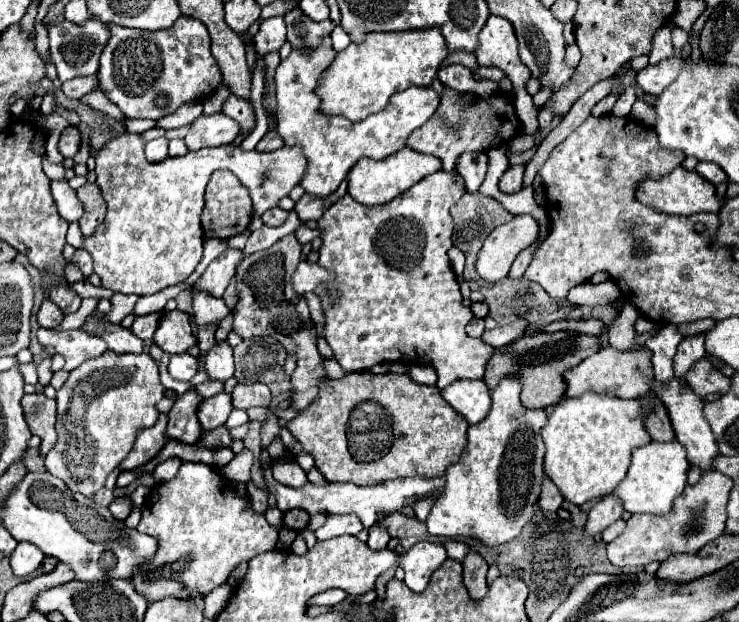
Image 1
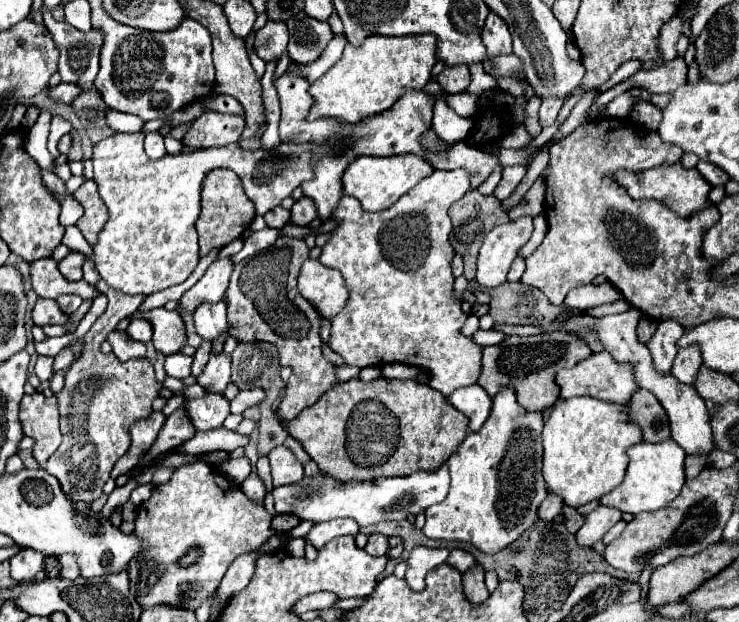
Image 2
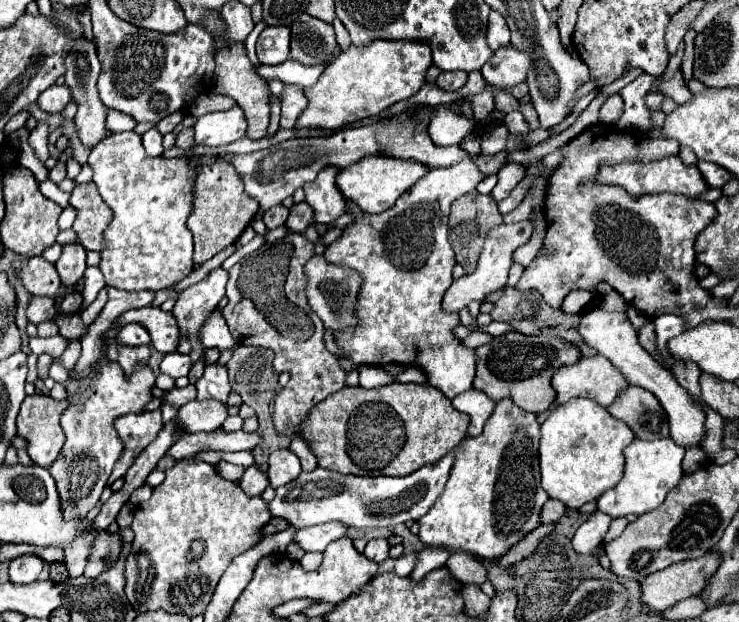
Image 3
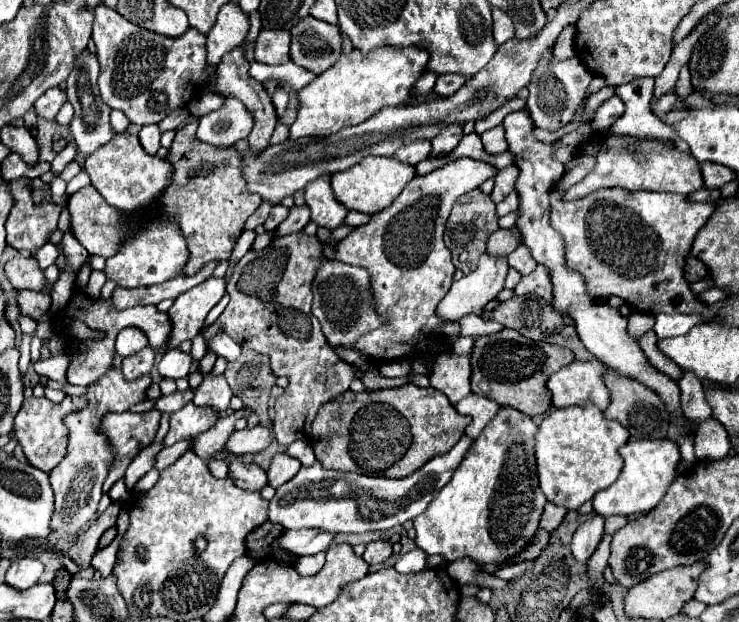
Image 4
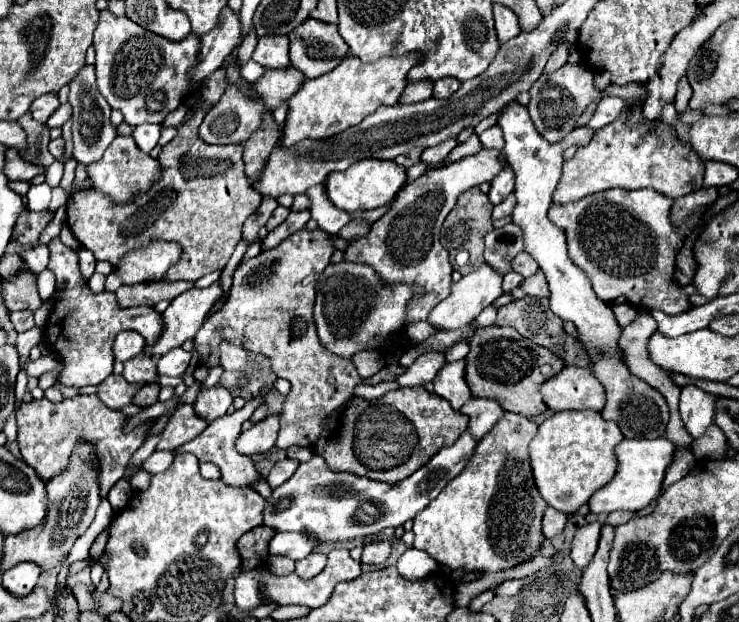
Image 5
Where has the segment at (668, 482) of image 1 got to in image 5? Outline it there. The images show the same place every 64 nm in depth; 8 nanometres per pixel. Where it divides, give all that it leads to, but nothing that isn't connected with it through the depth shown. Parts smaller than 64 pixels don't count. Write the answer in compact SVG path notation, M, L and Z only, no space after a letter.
M656 438L656 440L622 440L616 446L616 458L618 458L618 472L608 482L604 488L600 488L592 498L590 498L590 512L606 516L616 510L628 510L628 512L638 512L648 508L662 492L662 482L666 476L668 466L674 460L674 450L676 446L666 440L666 438Z

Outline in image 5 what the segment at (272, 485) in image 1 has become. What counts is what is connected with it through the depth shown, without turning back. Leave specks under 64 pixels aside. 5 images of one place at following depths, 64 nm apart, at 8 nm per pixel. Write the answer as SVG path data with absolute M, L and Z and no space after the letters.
M464 432L452 446L442 448L428 464L396 484L370 480L350 472L332 472L320 456L314 456L308 464L300 464L288 482L274 488L272 498L268 498L264 508L264 524L276 532L304 532L320 542L370 536L388 526L398 528L422 512L428 502L436 498L452 478L458 476L474 448L476 440L470 432Z

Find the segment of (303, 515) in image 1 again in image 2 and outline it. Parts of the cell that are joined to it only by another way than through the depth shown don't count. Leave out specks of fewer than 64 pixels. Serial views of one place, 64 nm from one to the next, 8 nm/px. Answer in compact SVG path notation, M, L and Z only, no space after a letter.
M278 514L272 520L272 528L276 532L290 532L292 528L296 528L300 524L300 518L294 514Z

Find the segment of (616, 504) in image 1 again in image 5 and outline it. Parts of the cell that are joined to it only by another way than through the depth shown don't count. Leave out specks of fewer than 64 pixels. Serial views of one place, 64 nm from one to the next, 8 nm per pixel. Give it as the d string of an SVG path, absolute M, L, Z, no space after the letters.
M588 522L584 526L580 526L576 530L576 536L572 540L572 552L570 558L574 560L574 564L578 568L586 568L586 564L592 560L596 548L598 548L598 540L600 540L600 530L602 530L602 522Z

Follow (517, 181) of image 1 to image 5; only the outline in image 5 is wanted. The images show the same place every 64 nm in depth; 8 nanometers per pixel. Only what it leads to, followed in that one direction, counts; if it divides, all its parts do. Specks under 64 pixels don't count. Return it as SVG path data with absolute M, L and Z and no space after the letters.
M502 168L502 172L490 182L492 188L488 192L488 198L492 204L500 204L510 192L514 192L514 172L512 168Z

